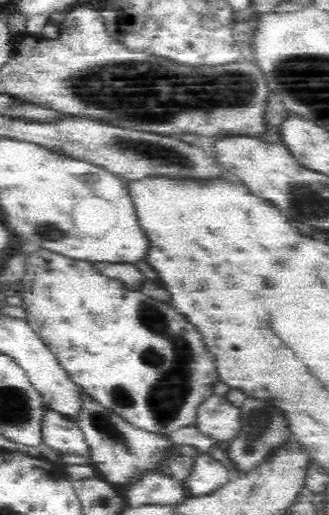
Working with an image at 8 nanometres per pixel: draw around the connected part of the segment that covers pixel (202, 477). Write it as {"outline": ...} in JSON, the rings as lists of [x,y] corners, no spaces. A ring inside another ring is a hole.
{"outline":[[[206,453],[196,457],[194,470],[190,472],[183,485],[190,497],[200,498],[216,492],[241,472],[241,470],[228,471],[221,462]]]}

